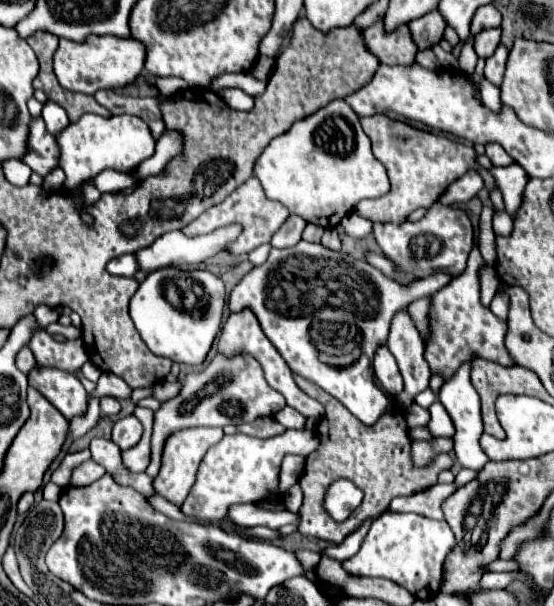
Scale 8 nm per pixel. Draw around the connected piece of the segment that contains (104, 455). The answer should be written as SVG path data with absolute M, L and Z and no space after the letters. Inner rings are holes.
M92 439L90 451L92 451L92 459L96 463L100 463L102 467L106 467L106 471L112 473L118 479L118 483L132 485L136 491L140 491L146 497L156 495L154 485L152 485L152 479L148 475L132 475L126 469L122 469L120 447L114 441L108 441L108 439ZM144 479L146 479L146 489L144 489Z

